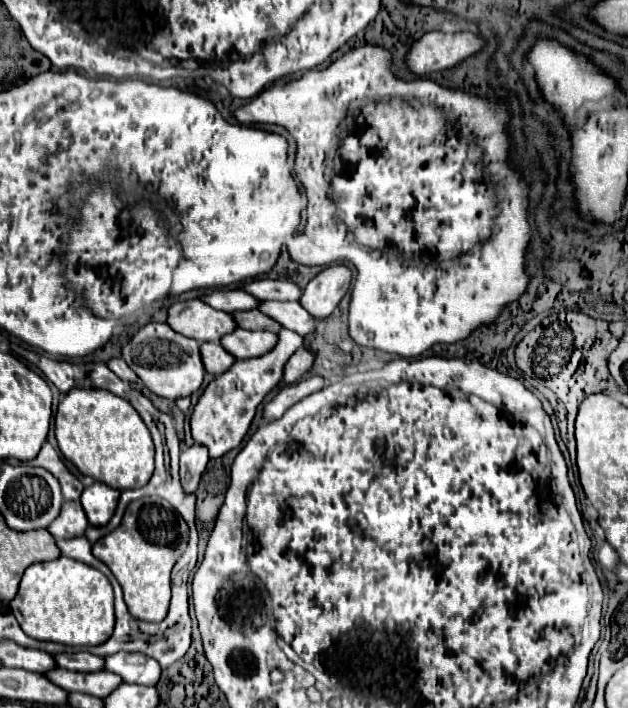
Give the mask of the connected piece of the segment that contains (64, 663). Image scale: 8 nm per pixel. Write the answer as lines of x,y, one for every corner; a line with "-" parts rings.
71,652
71,654
57,654
55,662
59,668
75,670
75,672
99,672
105,670
105,660
89,654
89,652

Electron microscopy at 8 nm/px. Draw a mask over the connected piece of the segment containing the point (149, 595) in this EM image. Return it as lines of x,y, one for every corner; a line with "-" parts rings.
141,498
127,506
119,528
93,544
93,556
105,562
121,584
131,616
143,622
163,622
171,600
169,574
185,552
187,540
189,526
171,504
159,498

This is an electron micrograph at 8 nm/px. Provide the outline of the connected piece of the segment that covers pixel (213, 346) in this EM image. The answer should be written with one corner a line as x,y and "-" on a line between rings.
219,342
201,344
201,358
203,358
205,370
215,376
227,372
235,364
235,356
231,356

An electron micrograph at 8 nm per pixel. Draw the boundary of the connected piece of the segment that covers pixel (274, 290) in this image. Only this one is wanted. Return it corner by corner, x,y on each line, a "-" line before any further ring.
255,280
243,286
249,294
260,301
268,300
299,300
301,288
293,282
281,282
281,280

